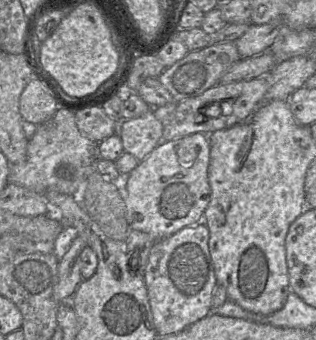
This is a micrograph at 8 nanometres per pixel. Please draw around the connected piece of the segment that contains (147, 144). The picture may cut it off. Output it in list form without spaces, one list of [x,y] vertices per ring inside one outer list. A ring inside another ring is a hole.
[[[150,110],[138,118],[122,120],[117,134],[124,151],[142,161],[162,142],[163,127],[164,124]]]

